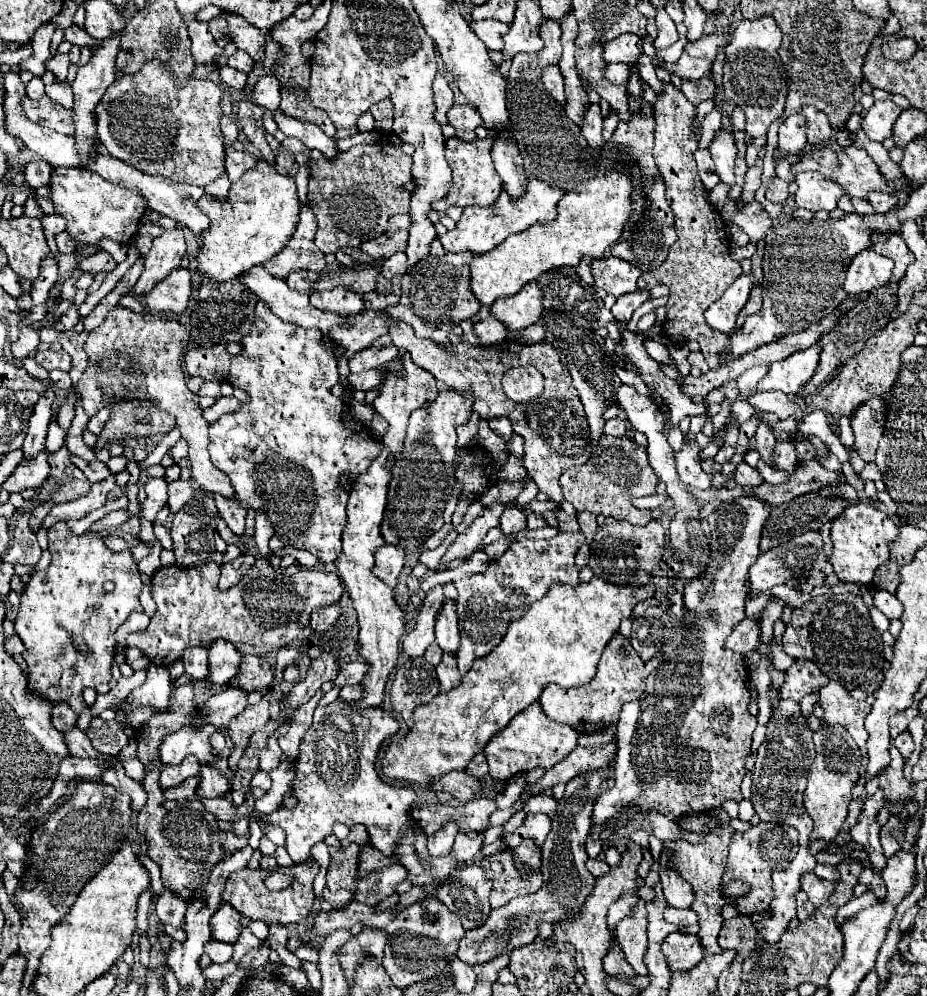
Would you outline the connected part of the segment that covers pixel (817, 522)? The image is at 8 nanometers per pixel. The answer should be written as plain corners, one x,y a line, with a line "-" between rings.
838,481
836,485
828,485
828,487
822,487
818,491
812,491
812,493
804,493
788,503
782,503
782,505
776,505
772,507
770,511
770,517
762,529
762,539
760,539
760,551
768,551
772,547
778,547
780,543
786,543
790,539
794,539
796,535
802,535
806,531
818,531
824,523
832,521
836,515
840,515
846,505
856,505
860,503
858,499
858,493
856,489
846,483
846,481

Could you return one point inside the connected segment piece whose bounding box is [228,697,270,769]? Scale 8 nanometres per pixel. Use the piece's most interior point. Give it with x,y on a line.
253,717

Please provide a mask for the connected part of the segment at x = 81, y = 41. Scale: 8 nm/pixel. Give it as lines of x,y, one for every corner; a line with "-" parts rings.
76,23
74,25
70,25
68,29
64,29
64,39
66,41
70,41
72,45
78,45
78,47
84,47
84,45
88,45
88,47
98,47
100,45
100,41
98,39
94,39
94,37
90,37
88,33
86,33
86,29
80,29

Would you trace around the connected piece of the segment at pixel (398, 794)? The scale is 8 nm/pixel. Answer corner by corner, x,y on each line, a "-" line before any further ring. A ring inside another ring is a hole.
336,699
334,703
330,703
326,707
316,707
314,723
306,731
306,735
300,743
300,755
296,759
296,777
294,777
294,783
292,783
292,791
298,797
298,803
292,809
288,809
288,807
276,809
274,813
266,815
264,821
284,829
284,833
286,833
284,847
296,863
304,863
310,857
308,855
310,849
318,841
324,841
332,833
332,827
336,823
344,823
348,827
352,827
356,823
364,823
368,833
372,835
370,843
376,849
380,849
384,855
396,853
400,857
398,859
400,865
404,865
408,869
408,881
412,881
414,885
426,885
426,895
434,897
438,885
456,869
456,861
470,861
470,859
476,857
484,837
478,835
476,839
470,839
466,833
458,833
458,837
454,841
454,849
452,849
450,855
446,855
446,857
430,857
428,855
426,835
422,833
422,829
418,829
418,827
414,827
414,823
410,823
410,815
408,815
408,811
412,809
414,799
416,799
414,789
410,789
410,787
390,787
378,777
378,773
374,769
380,743
386,737
398,733
398,729
400,729
398,721
382,707
364,709
362,713
358,713
354,709
354,703
342,701
342,699

